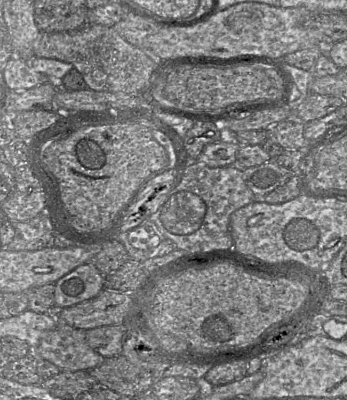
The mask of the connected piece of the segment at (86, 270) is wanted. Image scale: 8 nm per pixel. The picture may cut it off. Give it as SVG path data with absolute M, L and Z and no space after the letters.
M92 262L66 274L55 283L54 310L63 310L96 297L104 289L104 277Z

